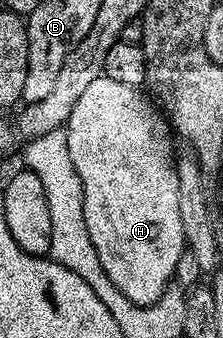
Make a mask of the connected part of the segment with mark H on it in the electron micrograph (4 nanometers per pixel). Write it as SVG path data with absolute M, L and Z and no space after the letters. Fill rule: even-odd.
M104 75L92 79L91 85L84 90L84 95L80 95L76 107L72 107L72 115L66 121L64 128L68 135L68 155L72 155L72 167L76 167L76 175L80 175L80 183L82 184L84 223L88 227L92 247L96 247L100 267L104 267L108 279L132 304L151 306L172 285L175 280L176 265L187 248L184 239L184 223L180 223L180 183L178 182L178 163L176 148L174 149L175 138L172 136L172 126L164 116L163 110L145 92L143 92L144 94L142 92L143 90L139 87L127 87L125 83L116 83L116 79L108 79Z

